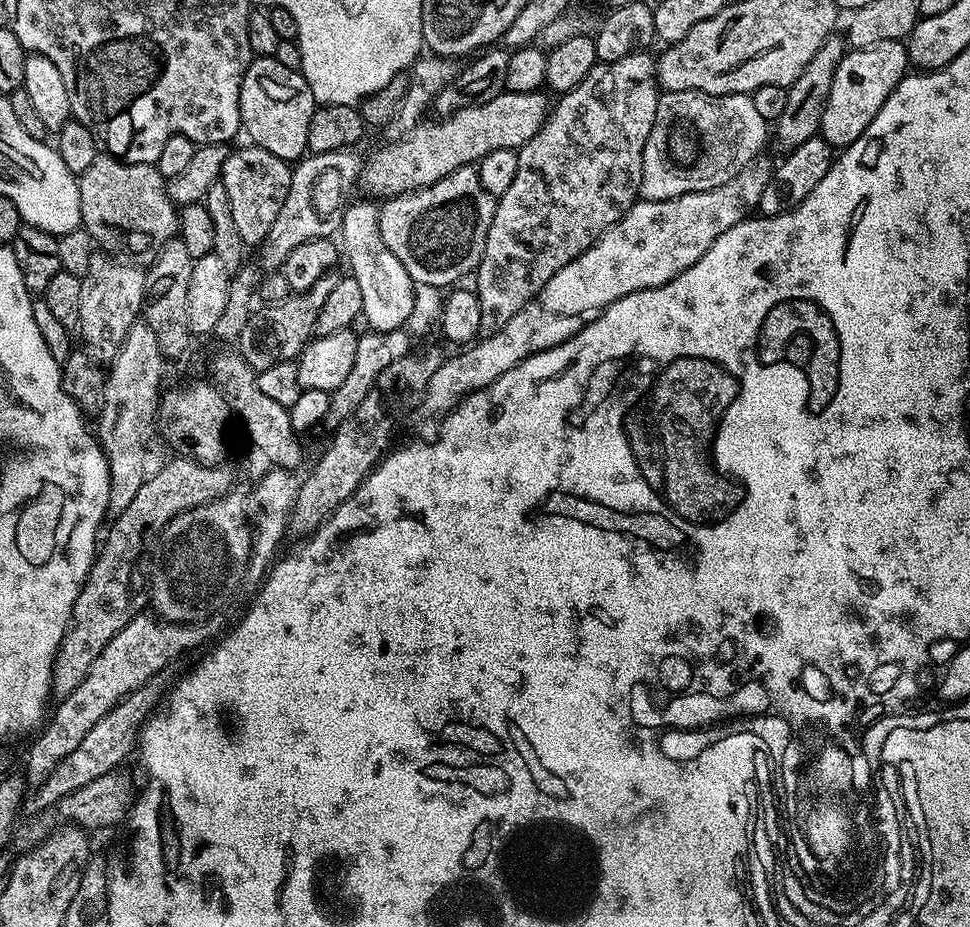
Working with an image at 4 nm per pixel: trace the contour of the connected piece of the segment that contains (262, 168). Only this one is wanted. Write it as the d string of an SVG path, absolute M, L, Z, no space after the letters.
M247 147L229 151L220 180L226 186L226 194L230 194L230 210L234 213L234 226L238 226L238 234L242 234L242 242L246 246L259 246L264 243L266 234L270 234L270 226L274 226L282 202L286 202L292 168L289 161L270 154L270 150Z

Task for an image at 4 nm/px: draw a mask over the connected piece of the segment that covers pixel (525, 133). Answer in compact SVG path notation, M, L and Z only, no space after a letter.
M543 91L499 92L490 102L472 104L458 110L453 116L425 119L407 129L401 140L380 148L367 161L363 161L358 177L359 187L364 187L365 197L391 198L406 196L429 188L434 182L446 178L454 170L475 165L484 155L494 150L518 150L543 126L550 111L550 100Z

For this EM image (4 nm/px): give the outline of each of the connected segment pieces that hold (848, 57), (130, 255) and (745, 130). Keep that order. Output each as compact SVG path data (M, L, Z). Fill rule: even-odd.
M904 40L878 42L869 48L852 48L845 51L838 70L834 70L834 82L830 85L830 98L826 98L826 110L822 110L819 135L833 149L843 150L853 144L874 122L878 110L890 98L890 94L909 71L908 49Z
M98 154L94 166L79 173L78 183L80 223L107 255L121 262L132 262L144 248L145 258L152 262L158 246L177 235L178 208L168 197L164 175L155 164L125 164L114 156Z
M664 92L657 99L656 113L654 114L654 126L650 130L650 138L644 147L644 161L642 162L642 182L640 183L640 196L645 200L669 200L675 196L682 194L690 194L691 192L701 192L702 190L710 190L722 186L726 182L730 182L730 178L734 178L739 172L745 171L749 167L748 164L760 151L764 148L764 139L770 136L769 121L762 118L762 114L758 114L758 109L754 107L751 95L739 92L738 94L730 94L729 96L711 96L705 92Z

